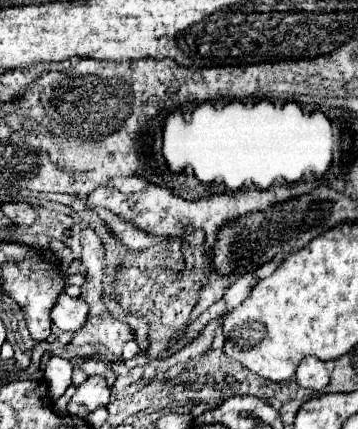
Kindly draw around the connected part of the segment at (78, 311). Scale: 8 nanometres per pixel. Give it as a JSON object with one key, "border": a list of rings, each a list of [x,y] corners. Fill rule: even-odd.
{"border":[[[60,294],[56,306],[50,312],[52,322],[62,332],[78,332],[88,320],[88,304],[82,298],[70,298],[68,294]]]}

